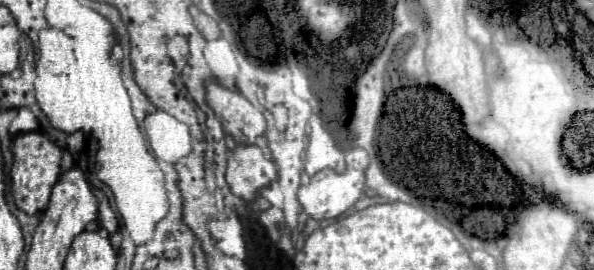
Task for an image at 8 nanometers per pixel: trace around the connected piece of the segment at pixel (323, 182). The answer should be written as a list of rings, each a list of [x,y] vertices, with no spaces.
[[[361,147],[347,151],[345,155],[345,171],[337,173],[333,169],[323,169],[315,173],[307,185],[299,189],[299,201],[303,211],[313,219],[335,219],[349,211],[363,195],[365,195],[365,169],[369,167],[369,153]]]

